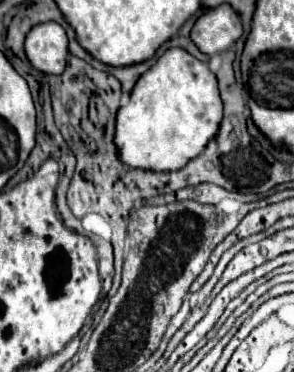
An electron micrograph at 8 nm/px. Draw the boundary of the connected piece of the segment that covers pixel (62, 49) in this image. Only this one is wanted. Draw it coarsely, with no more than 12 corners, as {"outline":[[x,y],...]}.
{"outline":[[38,23],[24,51],[38,71],[60,75],[68,57],[66,31]]}

